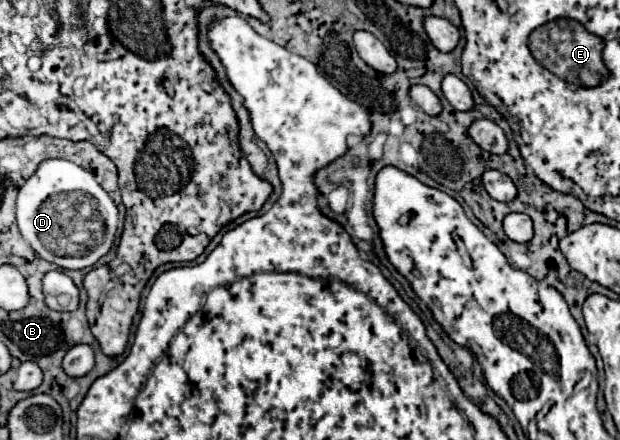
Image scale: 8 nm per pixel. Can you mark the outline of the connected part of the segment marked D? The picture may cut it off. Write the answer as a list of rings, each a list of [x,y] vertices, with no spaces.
[[[48,158],[18,190],[16,224],[34,252],[66,270],[96,264],[116,238],[118,210],[94,176],[70,160]]]

